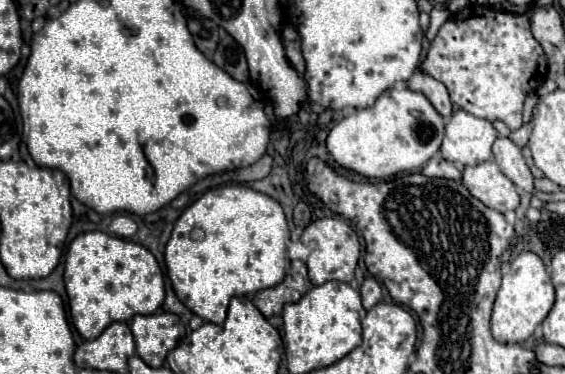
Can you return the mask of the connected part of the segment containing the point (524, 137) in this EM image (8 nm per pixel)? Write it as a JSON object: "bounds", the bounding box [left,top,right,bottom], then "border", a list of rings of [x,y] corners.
{"bounds":[513,119,533,147],"border":[[[533,119],[530,120],[529,125],[523,125],[521,129],[513,131],[513,141],[519,145],[519,147],[525,147],[527,141],[529,141],[529,133],[531,133],[533,128]]]}

